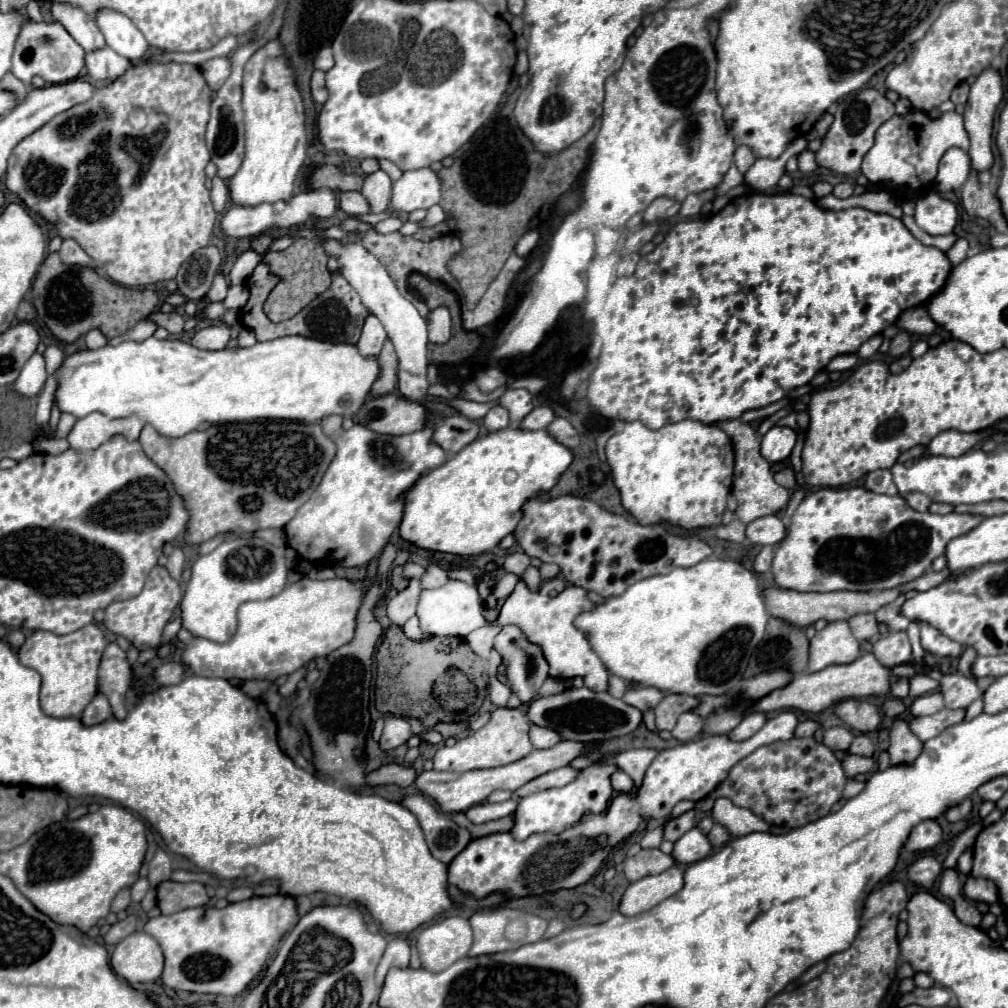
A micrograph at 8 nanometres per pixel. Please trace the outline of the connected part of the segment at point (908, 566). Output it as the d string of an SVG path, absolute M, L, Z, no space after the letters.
M864 487L818 489L810 493L790 519L790 531L784 543L776 549L772 559L772 575L778 587L800 593L828 593L828 591L884 591L910 583L924 575L932 561L944 555L944 547L968 531L976 529L984 517L968 513L934 515L930 511L918 513L896 495L878 495Z

